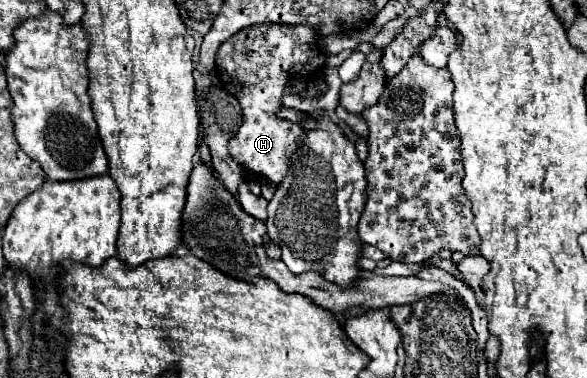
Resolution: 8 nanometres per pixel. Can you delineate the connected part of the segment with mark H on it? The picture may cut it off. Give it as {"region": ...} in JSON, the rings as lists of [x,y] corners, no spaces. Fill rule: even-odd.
{"region":[[[256,24],[236,32],[220,44],[216,68],[220,86],[242,104],[244,122],[230,142],[230,154],[248,170],[260,174],[272,184],[288,172],[288,158],[298,148],[298,138],[304,136],[300,124],[276,116],[282,110],[280,96],[290,94],[290,80],[316,76],[324,68],[326,56],[318,50],[318,36],[309,25]]]}

